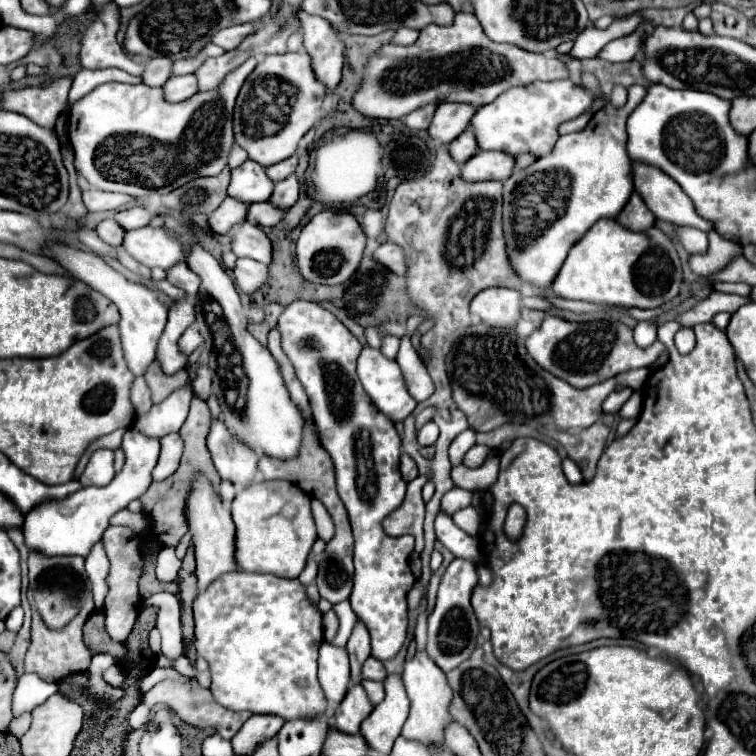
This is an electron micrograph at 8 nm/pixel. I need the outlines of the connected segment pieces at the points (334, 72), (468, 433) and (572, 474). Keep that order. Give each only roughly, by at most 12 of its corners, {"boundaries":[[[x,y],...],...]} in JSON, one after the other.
{"boundaries":[[[299,12],[305,52],[327,94],[341,80],[343,40]],[[465,430],[448,450],[451,464],[461,464],[475,444],[475,430]],[[563,460],[563,474],[571,484],[583,482],[579,466]]]}

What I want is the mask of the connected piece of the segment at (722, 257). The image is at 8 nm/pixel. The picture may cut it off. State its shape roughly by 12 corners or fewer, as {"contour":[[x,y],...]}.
{"contour":[[719,234],[711,236],[705,254],[689,258],[697,276],[721,270],[741,246]]}

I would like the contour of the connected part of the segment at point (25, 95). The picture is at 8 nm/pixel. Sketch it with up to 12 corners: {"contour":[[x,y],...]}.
{"contour":[[73,78],[1,94],[3,110],[53,128]]}

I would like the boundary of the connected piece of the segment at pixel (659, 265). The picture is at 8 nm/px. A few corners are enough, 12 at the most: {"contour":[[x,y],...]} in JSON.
{"contour":[[599,220],[551,292],[647,310],[673,300],[683,268],[659,228]]}

